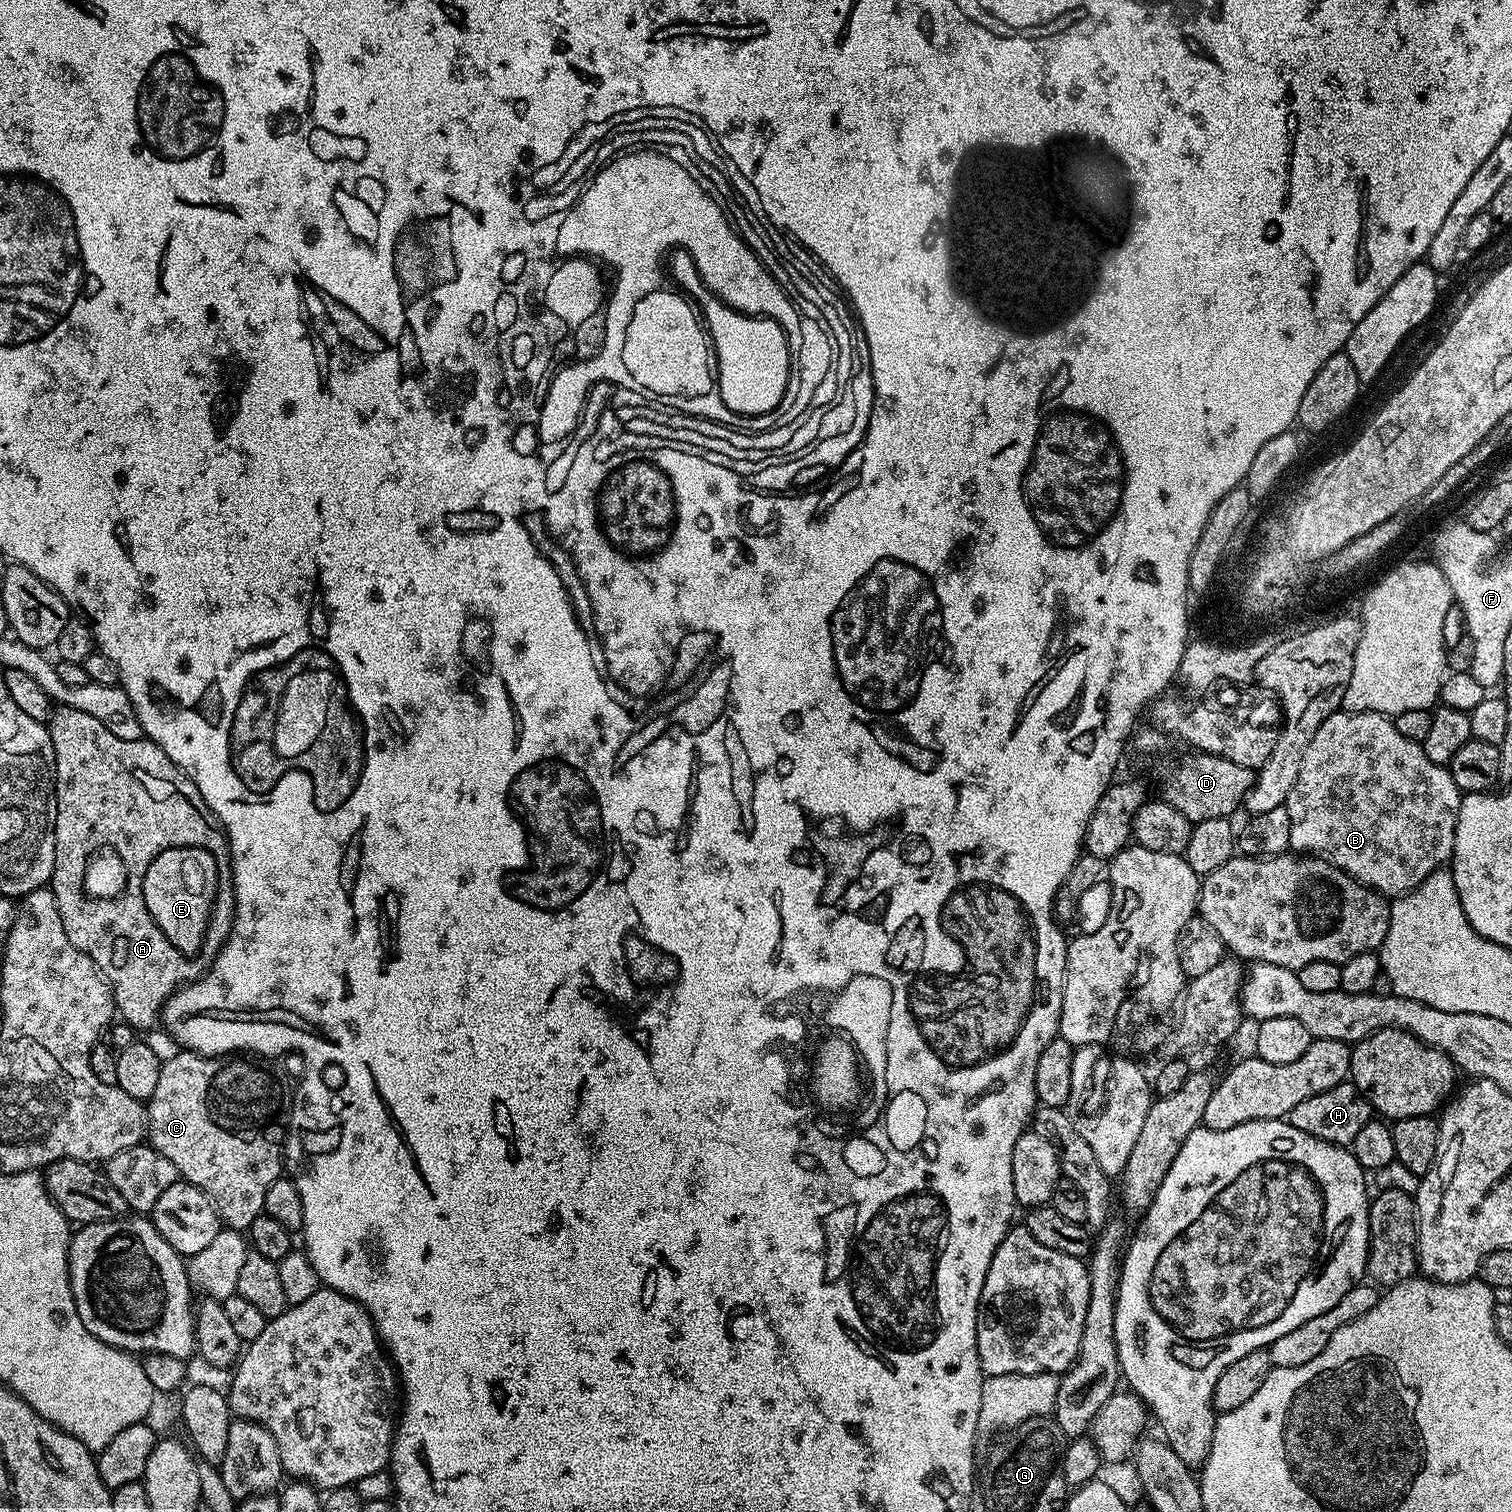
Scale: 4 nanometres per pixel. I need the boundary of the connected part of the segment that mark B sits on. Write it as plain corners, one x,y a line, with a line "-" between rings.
1341,710
1330,714
1330,718
1326,718
1326,722
1322,722
1322,726
1318,726
1314,738
1310,738
1310,742
1302,754
1302,762
1298,766
1298,778
1290,790
1286,805
1290,814
1290,849
1296,854
1315,854
1331,860
1337,868
1350,874
1367,888
1381,892
1383,896
1389,898
1403,896
1405,892
1415,890
1431,872
1443,869
1451,861
1454,850
1454,830
1458,822
1458,806
1461,797
1461,790
1454,782
1447,767
1438,762
1430,762
1430,758
1426,758
1424,753
1423,744
1410,742
1410,738
1398,734
1395,719
1386,717
1381,712

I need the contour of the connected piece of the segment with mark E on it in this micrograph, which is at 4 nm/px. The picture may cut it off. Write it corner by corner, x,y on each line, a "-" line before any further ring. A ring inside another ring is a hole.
172,847
158,854
147,868
141,892
144,905
159,929
166,934
167,940
184,955
192,956
203,947
204,932
208,928
208,920
212,915
212,907
219,889
219,861
212,852
200,847

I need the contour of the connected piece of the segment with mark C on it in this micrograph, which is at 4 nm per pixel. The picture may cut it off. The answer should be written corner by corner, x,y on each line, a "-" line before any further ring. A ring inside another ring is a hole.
182,1050
170,1058
170,1062
160,1065
158,1087
146,1102
147,1143
166,1154
166,1158
174,1162
179,1179
189,1180
203,1190
214,1202
221,1221
237,1230
246,1230
254,1218
261,1216
266,1190
270,1190
275,1180
281,1179
286,1168
284,1149
294,1088
284,1081
282,1073
264,1064
267,1063
240,1054
202,1056

